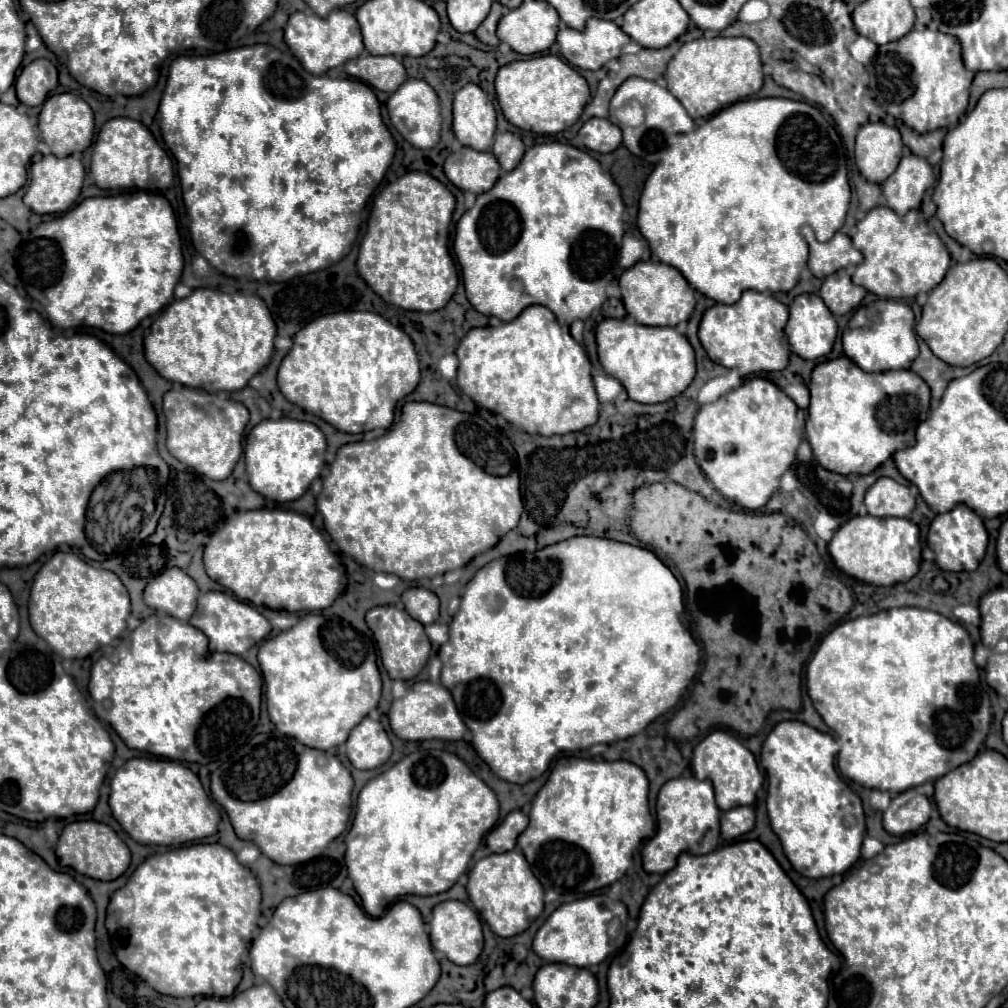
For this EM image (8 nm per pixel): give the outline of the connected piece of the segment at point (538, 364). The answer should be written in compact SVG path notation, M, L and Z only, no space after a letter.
M528 306L522 310L518 318L512 322L504 322L500 326L484 326L474 328L468 336L462 338L456 356L458 356L458 386L464 394L468 394L478 406L500 414L516 428L528 434L568 434L580 432L598 420L600 402L596 398L596 390L590 376L590 360L584 348L570 336L569 327L558 324L552 310L546 306Z

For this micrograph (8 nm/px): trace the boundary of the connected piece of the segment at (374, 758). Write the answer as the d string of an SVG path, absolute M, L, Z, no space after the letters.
M364 718L346 740L346 756L358 770L382 766L392 754L392 744L378 720Z

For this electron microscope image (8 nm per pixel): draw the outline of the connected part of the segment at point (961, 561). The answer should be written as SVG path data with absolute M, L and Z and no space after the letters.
M958 504L950 512L938 514L930 524L928 548L936 554L936 564L942 570L948 570L948 572L962 572L962 570L972 572L972 570L976 570L978 562L984 558L986 544L988 544L988 532L986 532L982 520L964 504Z

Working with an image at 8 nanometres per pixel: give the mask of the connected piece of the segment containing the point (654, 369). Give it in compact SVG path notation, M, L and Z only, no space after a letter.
M606 318L596 328L596 344L602 368L620 380L632 400L642 404L658 404L676 398L690 386L696 372L694 350L676 328L652 328Z

